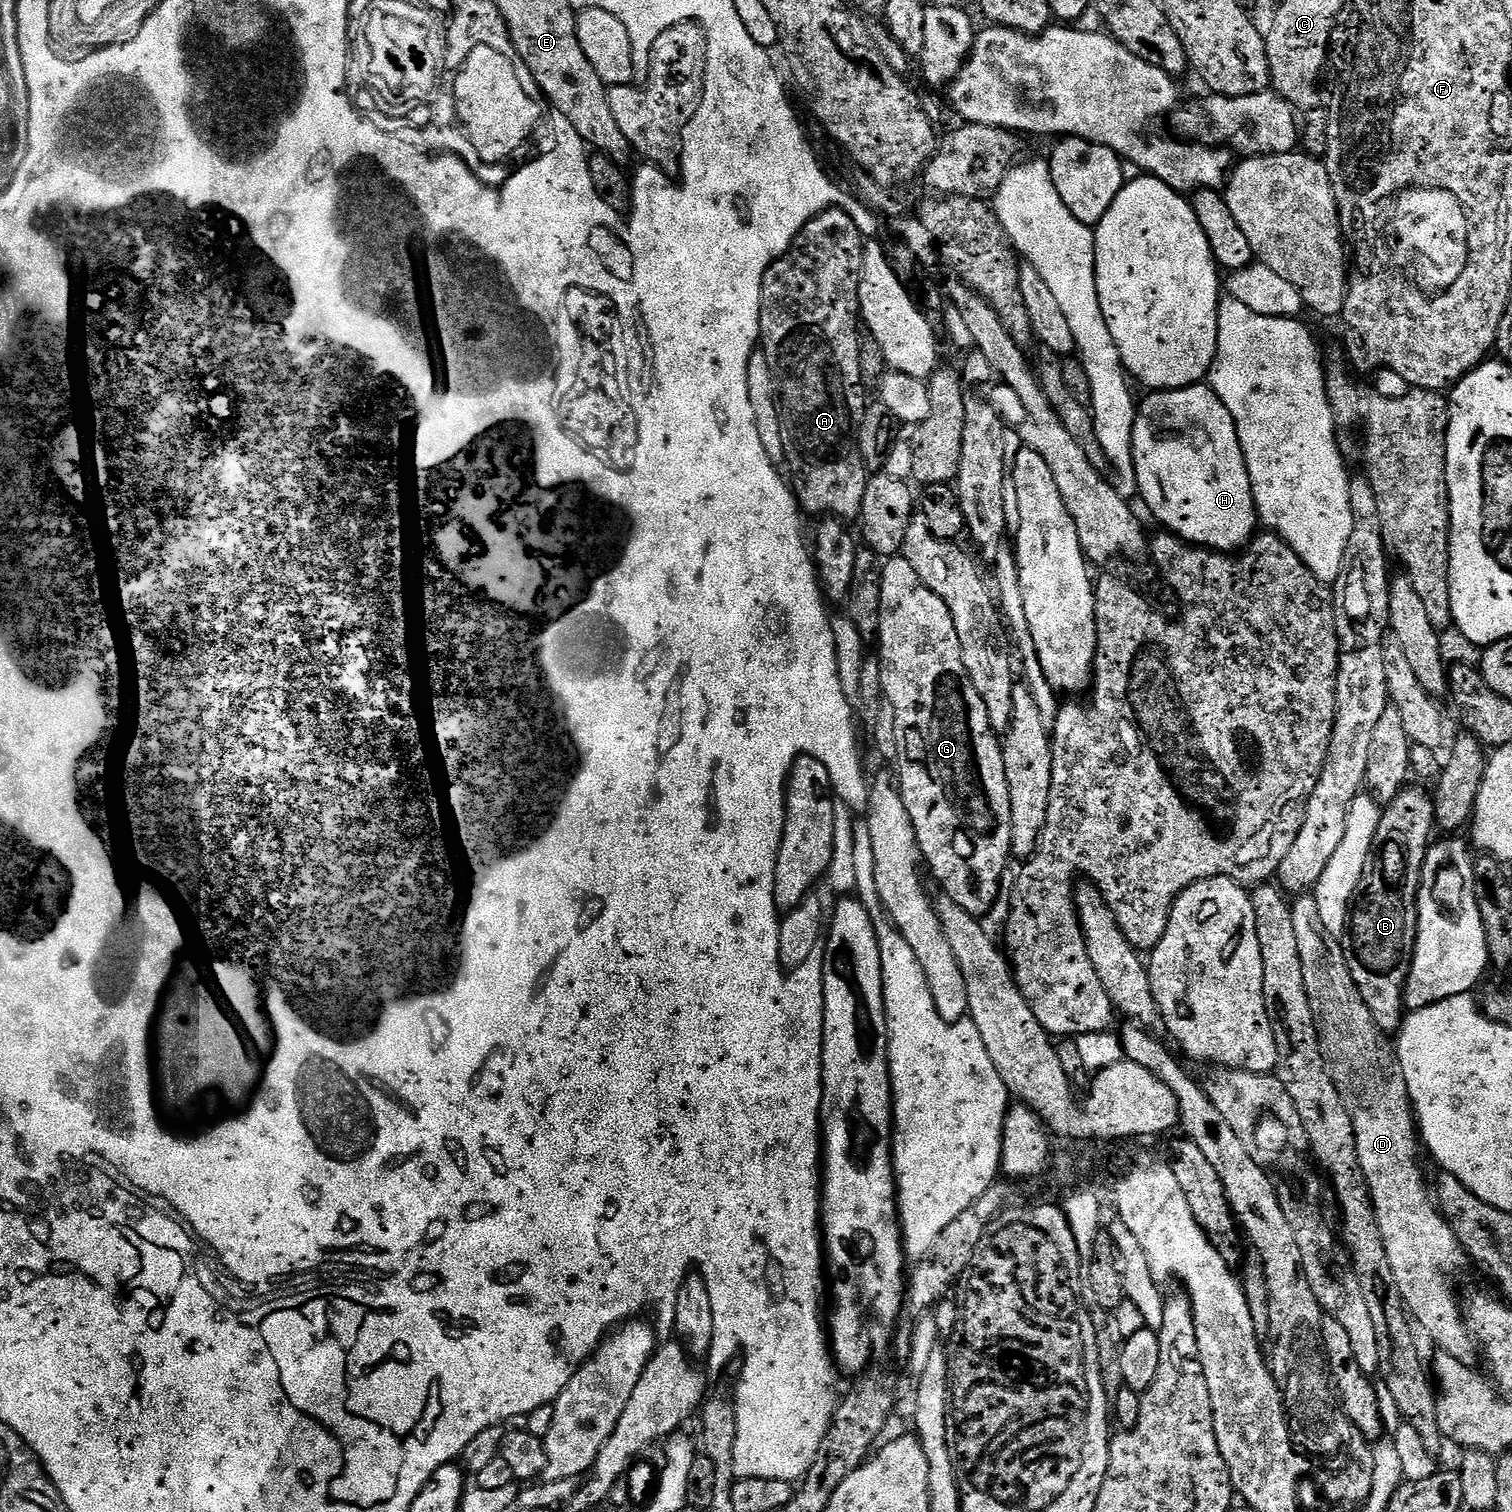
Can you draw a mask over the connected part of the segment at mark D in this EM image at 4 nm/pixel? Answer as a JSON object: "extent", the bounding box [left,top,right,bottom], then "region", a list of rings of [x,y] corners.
{"extent":[1291,894,1478,1366],"region":[[[1310,894],[1297,895],[1291,901],[1291,906],[1294,934],[1298,937],[1298,954],[1302,957],[1302,979],[1306,981],[1310,1010],[1314,1010],[1314,1026],[1318,1030],[1322,1058],[1338,1090],[1338,1098],[1342,1098],[1342,1106],[1346,1106],[1346,1114],[1350,1114],[1350,1122],[1354,1126],[1358,1163],[1362,1166],[1362,1174],[1370,1190],[1378,1234],[1382,1234],[1382,1246],[1385,1247],[1386,1258],[1390,1258],[1390,1270],[1394,1270],[1394,1282],[1400,1291],[1400,1299],[1407,1315],[1417,1325],[1420,1323],[1424,1327],[1425,1334],[1440,1347],[1443,1355],[1458,1358],[1458,1362],[1469,1366],[1475,1365],[1478,1348],[1462,1315],[1462,1304],[1456,1301],[1456,1292],[1452,1289],[1452,1275],[1459,1268],[1469,1267],[1470,1261],[1454,1230],[1437,1208],[1429,1185],[1428,1188],[1424,1185],[1424,1176],[1416,1161],[1418,1121],[1406,1078],[1400,1073],[1400,1060],[1396,1057],[1393,1041],[1378,1027],[1374,1018],[1370,1018],[1370,1010],[1366,1010],[1366,1002],[1362,1002],[1362,994],[1358,994],[1358,986],[1354,986],[1354,978],[1350,978],[1350,966],[1346,966],[1344,949],[1322,926],[1322,918],[1318,918],[1318,906],[1310,902]]]}

